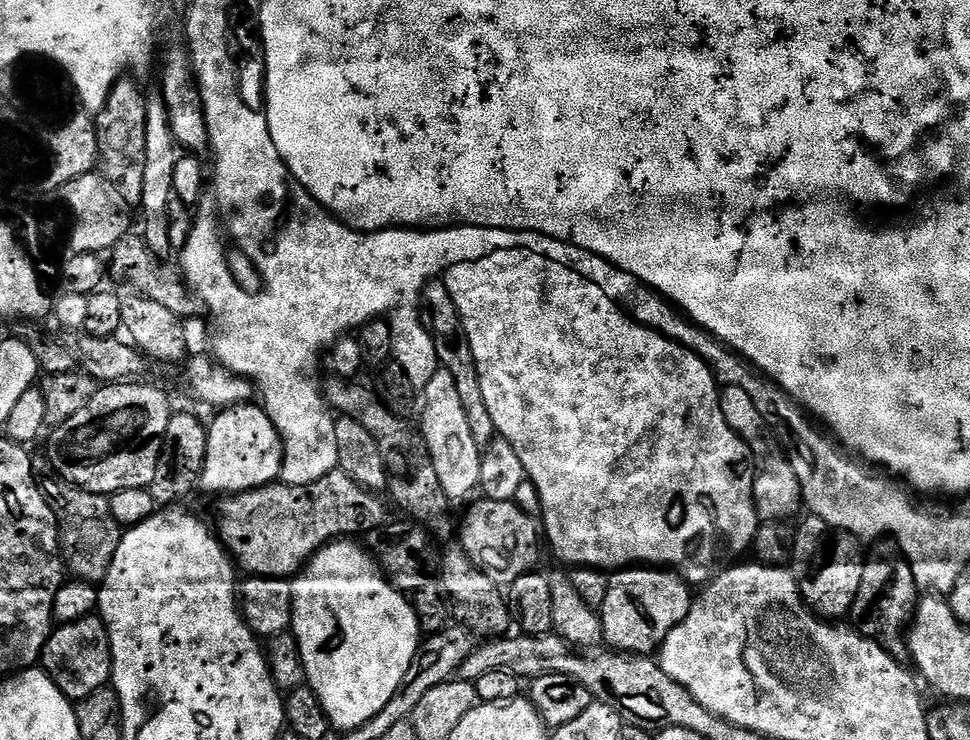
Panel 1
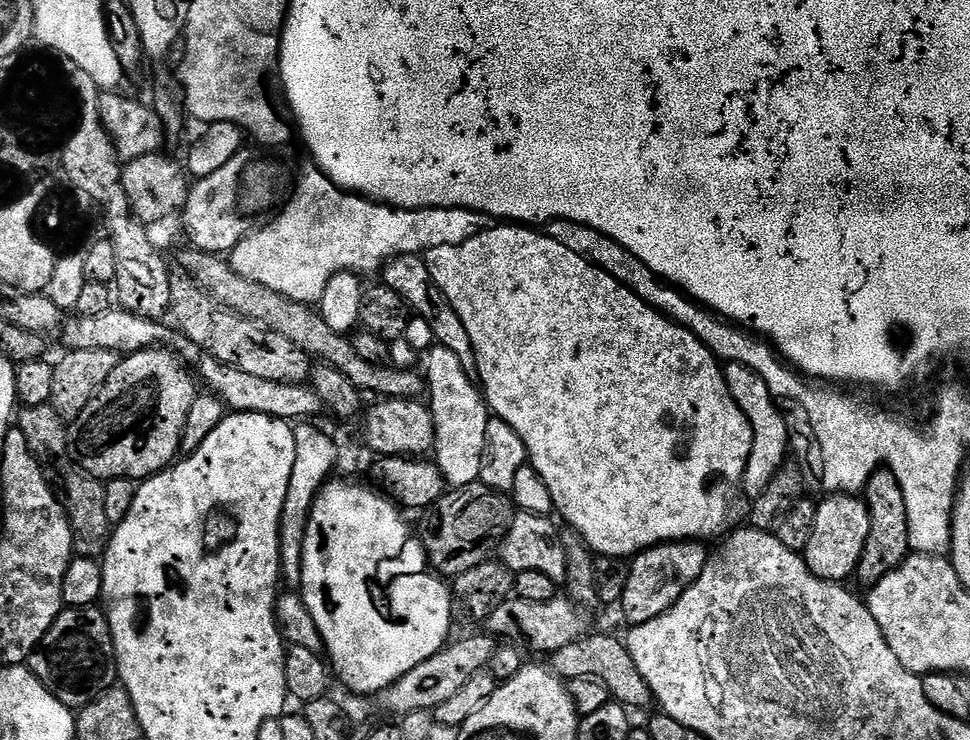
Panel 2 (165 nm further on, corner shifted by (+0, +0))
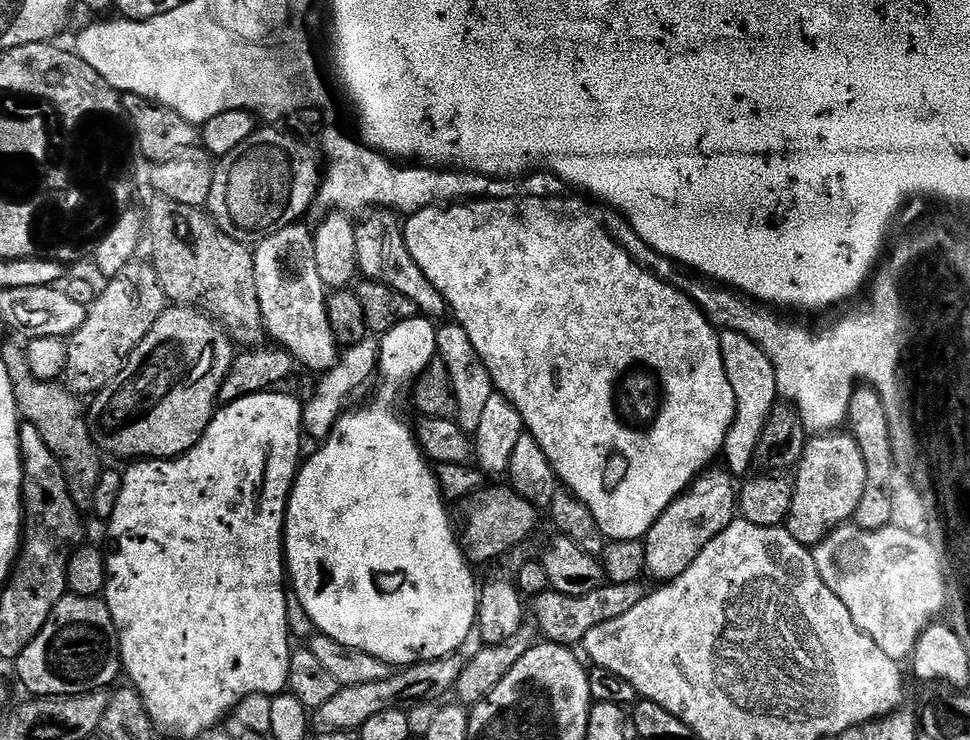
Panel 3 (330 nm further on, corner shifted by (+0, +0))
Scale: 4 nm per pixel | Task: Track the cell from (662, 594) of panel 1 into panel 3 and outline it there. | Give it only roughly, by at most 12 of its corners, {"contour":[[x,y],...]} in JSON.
{"contour":[[713,466],[643,538],[646,572],[676,580],[738,516]]}

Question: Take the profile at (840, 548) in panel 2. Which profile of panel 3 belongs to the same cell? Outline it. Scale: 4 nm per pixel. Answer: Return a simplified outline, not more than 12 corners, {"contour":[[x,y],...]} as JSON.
{"contour":[[844,430],[813,435],[787,530],[821,544],[855,517],[866,462]]}

